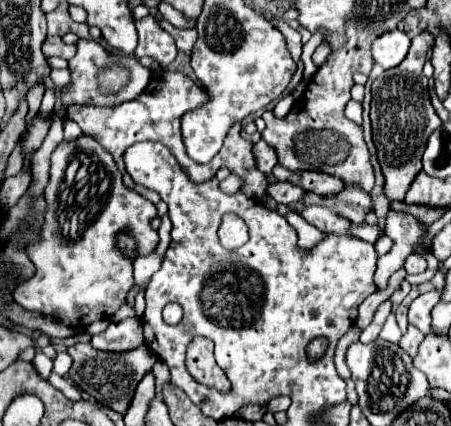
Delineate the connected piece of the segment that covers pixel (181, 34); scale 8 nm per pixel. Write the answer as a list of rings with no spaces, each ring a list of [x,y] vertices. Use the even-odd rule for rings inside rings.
[[[160,19],[158,23],[160,23],[160,27],[162,27],[166,33],[170,33],[170,35],[174,37],[176,47],[178,47],[180,51],[190,53],[192,45],[194,45],[194,41],[196,41],[196,29],[176,29],[174,25],[170,25],[170,23],[164,21],[164,19]]]

